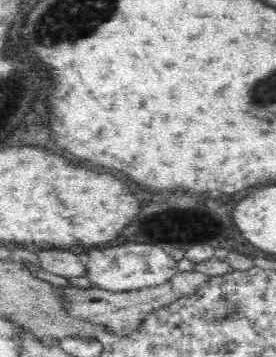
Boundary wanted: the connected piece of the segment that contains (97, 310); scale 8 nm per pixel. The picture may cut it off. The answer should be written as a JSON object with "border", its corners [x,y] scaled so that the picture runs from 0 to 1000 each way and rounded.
{"border":[[[707,759],[638,762],[616,787],[587,798],[543,801],[522,810],[478,810],[475,815],[413,815],[377,807],[290,807],[236,804],[236,824],[250,838],[250,871],[290,888],[330,894],[348,905],[366,905],[388,916],[399,933],[449,947],[478,933],[522,888],[551,871],[565,871],[587,854],[609,854],[616,843],[638,843],[638,832],[667,826],[667,821],[696,821],[710,810],[710,798],[725,798],[732,787],[746,787],[746,768]]]}

